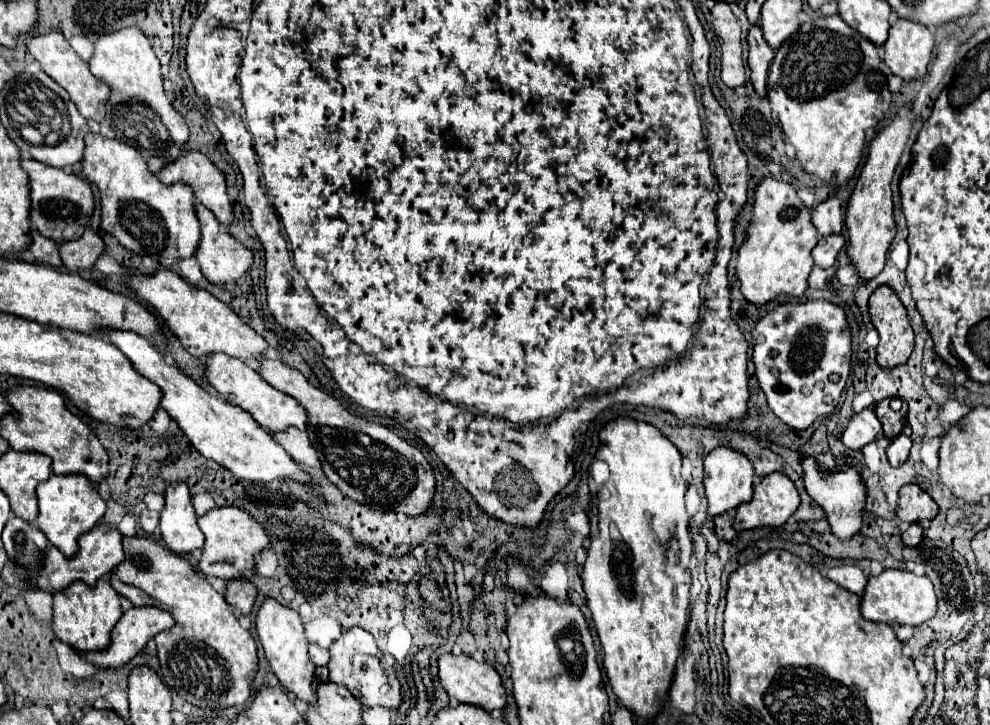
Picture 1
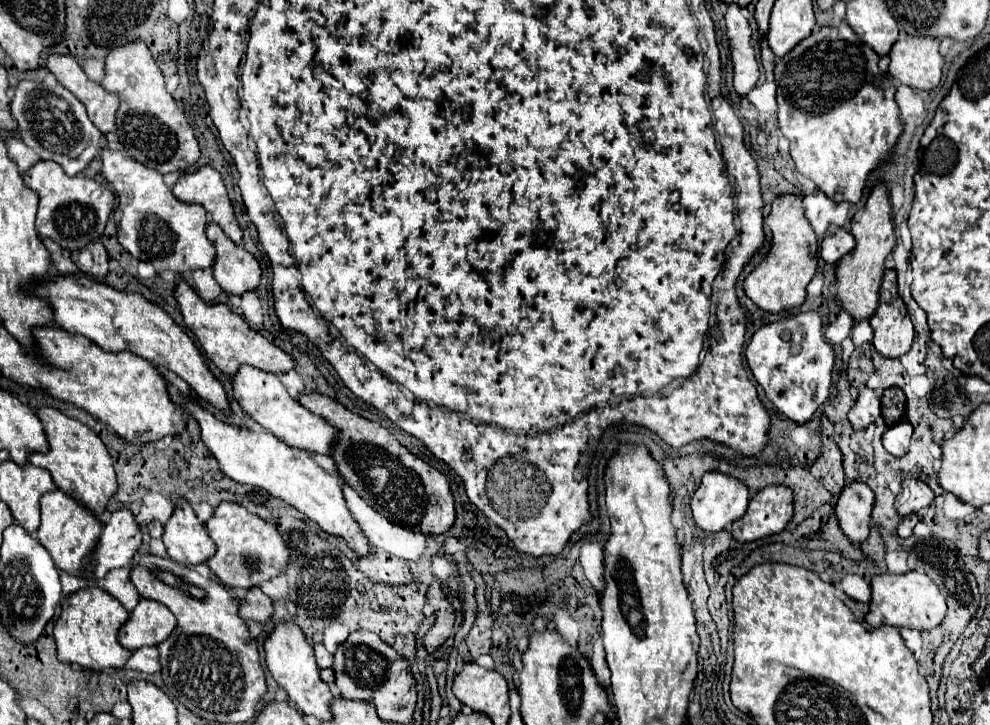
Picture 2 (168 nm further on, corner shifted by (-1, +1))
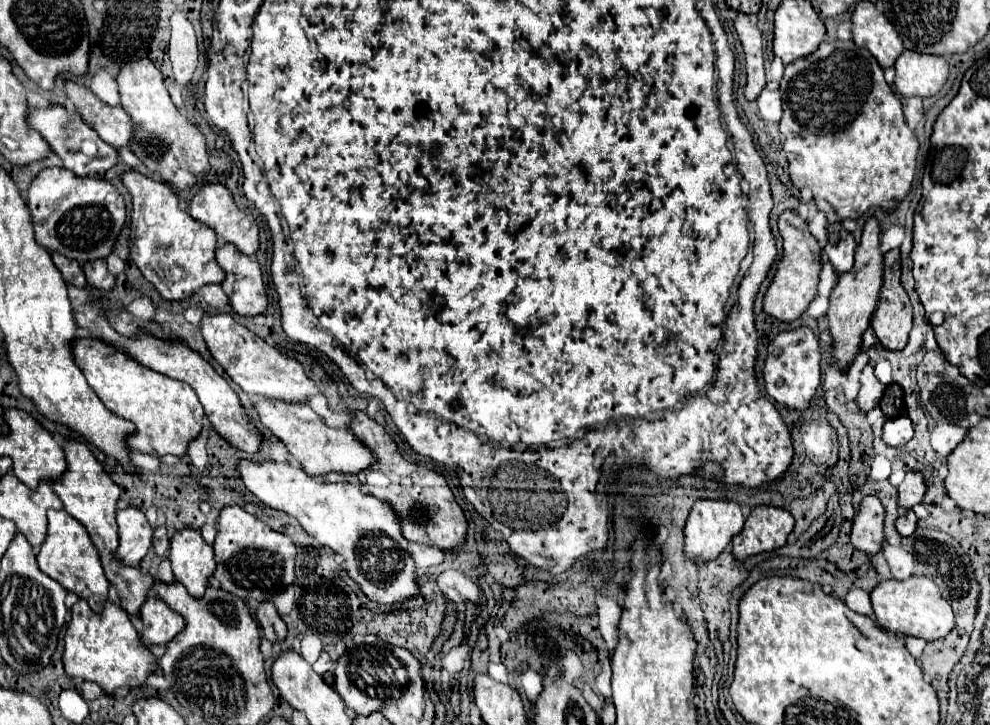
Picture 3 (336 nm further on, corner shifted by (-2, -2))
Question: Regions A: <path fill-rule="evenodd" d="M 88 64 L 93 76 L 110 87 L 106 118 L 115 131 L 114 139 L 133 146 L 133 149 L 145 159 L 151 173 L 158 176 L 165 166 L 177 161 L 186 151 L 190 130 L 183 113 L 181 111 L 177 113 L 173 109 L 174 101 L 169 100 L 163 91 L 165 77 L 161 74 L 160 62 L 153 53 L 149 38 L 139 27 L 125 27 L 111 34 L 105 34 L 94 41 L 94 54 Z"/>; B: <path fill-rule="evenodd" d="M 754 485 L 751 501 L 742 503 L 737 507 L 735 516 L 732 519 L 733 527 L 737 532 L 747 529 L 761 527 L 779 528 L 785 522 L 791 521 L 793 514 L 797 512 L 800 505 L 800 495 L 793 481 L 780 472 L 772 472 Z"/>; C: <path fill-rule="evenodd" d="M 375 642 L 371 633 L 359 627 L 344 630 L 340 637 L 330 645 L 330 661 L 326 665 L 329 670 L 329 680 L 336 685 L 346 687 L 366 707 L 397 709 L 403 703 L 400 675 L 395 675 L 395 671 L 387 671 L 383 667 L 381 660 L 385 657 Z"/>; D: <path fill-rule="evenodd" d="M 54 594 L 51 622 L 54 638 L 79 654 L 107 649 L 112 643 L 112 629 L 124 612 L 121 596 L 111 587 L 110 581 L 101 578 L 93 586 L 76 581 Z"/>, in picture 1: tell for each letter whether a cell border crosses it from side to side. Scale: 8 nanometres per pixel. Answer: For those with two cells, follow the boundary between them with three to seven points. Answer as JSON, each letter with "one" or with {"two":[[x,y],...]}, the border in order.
{"A":"one","B":"one","C":"one","D":"one"}

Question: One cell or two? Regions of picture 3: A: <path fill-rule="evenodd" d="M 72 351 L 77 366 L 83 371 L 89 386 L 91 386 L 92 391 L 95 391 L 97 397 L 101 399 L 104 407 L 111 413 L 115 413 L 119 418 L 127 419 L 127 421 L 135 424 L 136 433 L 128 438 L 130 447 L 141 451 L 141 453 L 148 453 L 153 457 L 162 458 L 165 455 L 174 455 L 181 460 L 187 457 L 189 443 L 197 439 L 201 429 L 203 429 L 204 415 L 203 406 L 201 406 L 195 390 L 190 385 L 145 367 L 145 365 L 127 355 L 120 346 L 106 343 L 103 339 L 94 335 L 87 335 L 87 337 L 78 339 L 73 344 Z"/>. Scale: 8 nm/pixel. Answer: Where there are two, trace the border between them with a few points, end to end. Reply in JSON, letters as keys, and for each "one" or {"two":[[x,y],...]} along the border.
{"A":"one"}

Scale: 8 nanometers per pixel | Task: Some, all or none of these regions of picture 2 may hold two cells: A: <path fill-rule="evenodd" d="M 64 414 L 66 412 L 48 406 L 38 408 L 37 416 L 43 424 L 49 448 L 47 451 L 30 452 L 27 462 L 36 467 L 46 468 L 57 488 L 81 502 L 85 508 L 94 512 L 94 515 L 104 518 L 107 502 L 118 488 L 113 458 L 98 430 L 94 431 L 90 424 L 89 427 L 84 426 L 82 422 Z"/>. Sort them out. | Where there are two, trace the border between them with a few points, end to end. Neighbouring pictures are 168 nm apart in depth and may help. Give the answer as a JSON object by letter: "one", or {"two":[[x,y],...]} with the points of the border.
{"A":"one"}

